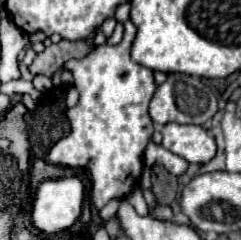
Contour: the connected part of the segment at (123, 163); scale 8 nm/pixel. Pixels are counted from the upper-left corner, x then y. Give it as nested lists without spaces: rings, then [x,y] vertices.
[[[132,20],[124,22],[124,38],[122,38],[120,44],[116,44],[116,46],[108,46],[108,44],[98,46],[86,58],[66,62],[52,76],[53,84],[60,85],[62,71],[69,70],[72,72],[74,86],[80,92],[80,100],[78,100],[78,106],[66,110],[66,116],[72,124],[72,132],[52,146],[52,150],[48,154],[48,160],[52,164],[58,164],[58,166],[88,170],[90,178],[92,178],[92,202],[94,202],[96,208],[102,208],[112,198],[124,198],[126,194],[132,192],[132,188],[140,180],[146,142],[154,132],[154,122],[148,116],[148,104],[150,104],[150,100],[156,92],[156,82],[154,82],[154,72],[150,68],[140,66],[130,56],[130,48],[132,48],[132,42],[136,38],[136,32],[138,32],[138,28],[134,26]]]

